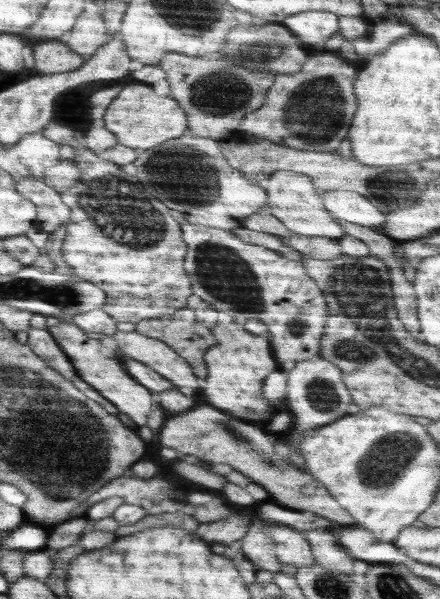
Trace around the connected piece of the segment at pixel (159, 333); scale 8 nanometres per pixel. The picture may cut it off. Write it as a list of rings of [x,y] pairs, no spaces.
[[[191,308],[177,310],[171,316],[139,322],[136,332],[145,338],[164,342],[193,368],[195,376],[207,377],[204,356],[207,349],[216,343],[216,336],[213,336],[209,328],[195,320]]]

